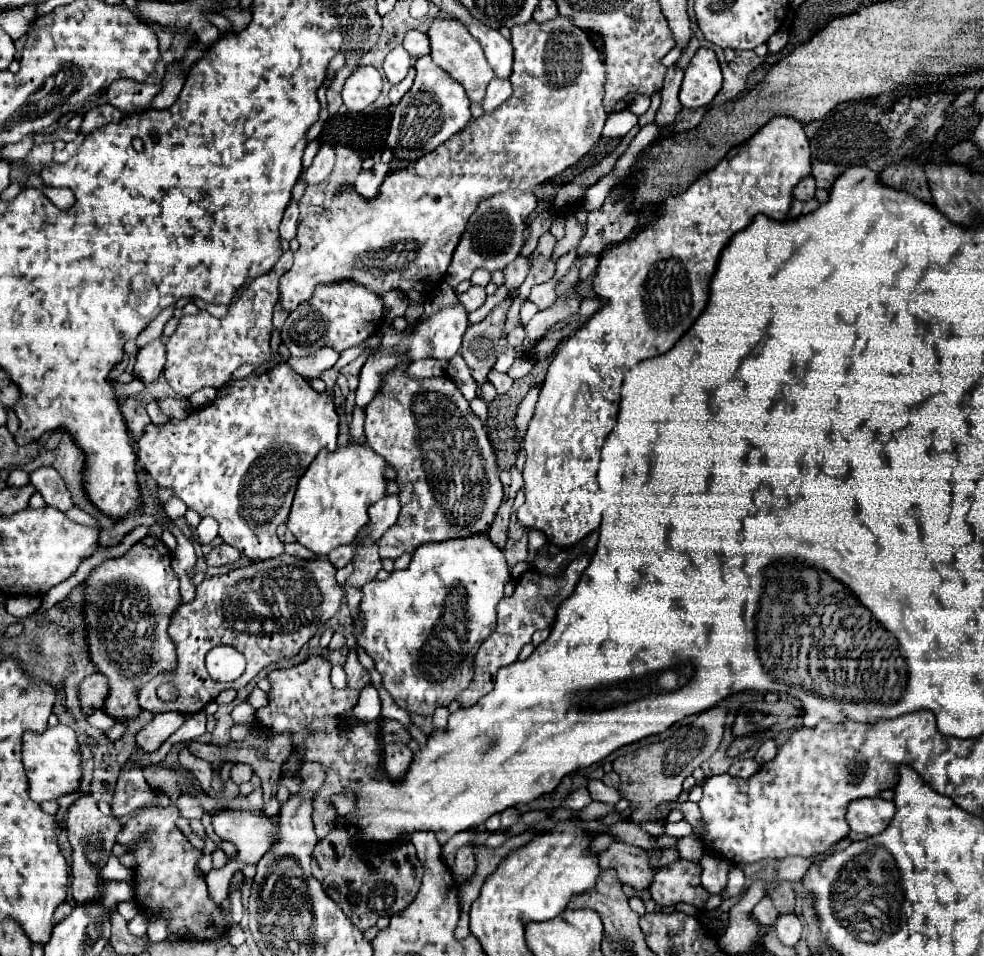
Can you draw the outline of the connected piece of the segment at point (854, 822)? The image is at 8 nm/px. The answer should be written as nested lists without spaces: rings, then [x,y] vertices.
[[[861,798],[853,800],[847,810],[847,822],[851,832],[863,832],[875,836],[887,828],[895,816],[895,804],[883,798]]]

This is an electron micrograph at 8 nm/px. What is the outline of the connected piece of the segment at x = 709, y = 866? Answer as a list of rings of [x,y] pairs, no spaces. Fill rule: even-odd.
[[[705,852],[701,858],[701,884],[709,894],[721,896],[727,886],[727,874],[729,874],[729,862],[713,852]]]

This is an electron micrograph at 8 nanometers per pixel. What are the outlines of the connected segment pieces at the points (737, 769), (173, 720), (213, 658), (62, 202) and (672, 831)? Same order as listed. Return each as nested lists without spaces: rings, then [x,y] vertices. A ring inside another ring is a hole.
[[[735,760],[729,768],[729,774],[739,778],[751,778],[759,770],[759,764],[755,760]]]
[[[166,712],[157,714],[148,723],[147,728],[143,728],[136,735],[136,741],[145,751],[151,753],[156,751],[166,740],[184,723],[185,715],[179,712]]]
[[[219,645],[207,653],[205,665],[212,679],[217,682],[230,682],[243,674],[246,660],[232,646]]]
[[[45,188],[45,194],[55,202],[59,208],[71,208],[75,204],[75,196],[71,190],[57,190],[57,188]]]
[[[681,820],[681,822],[675,822],[675,824],[665,824],[665,832],[669,834],[669,836],[675,836],[675,838],[681,838],[681,836],[687,836],[687,834],[691,834],[693,832],[693,828],[691,828],[691,824],[687,824],[685,820]]]

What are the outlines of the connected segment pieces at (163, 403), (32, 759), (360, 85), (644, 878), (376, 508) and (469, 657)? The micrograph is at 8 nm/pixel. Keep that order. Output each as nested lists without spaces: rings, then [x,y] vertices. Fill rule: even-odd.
[[[161,398],[159,400],[159,408],[165,412],[165,416],[175,418],[175,420],[183,420],[191,412],[189,402],[183,400],[183,398]]]
[[[63,724],[47,728],[45,734],[27,732],[23,736],[23,766],[29,780],[29,796],[35,802],[55,800],[63,794],[77,792],[81,784],[81,752],[75,732]]]
[[[359,66],[343,84],[343,104],[349,112],[361,112],[381,94],[381,88],[381,74],[373,66]]]
[[[609,844],[609,848],[599,854],[599,866],[603,870],[615,870],[619,880],[623,884],[629,884],[637,892],[647,890],[655,876],[653,868],[649,866],[647,852],[643,852],[641,848],[633,848],[629,844]]]
[[[385,494],[379,502],[375,502],[375,504],[369,508],[369,524],[359,532],[357,542],[359,542],[365,534],[371,534],[373,540],[379,540],[379,538],[397,522],[399,510],[401,510],[399,498]]]
[[[475,534],[459,540],[421,544],[413,552],[407,570],[395,570],[385,582],[371,580],[361,588],[363,598],[359,602],[359,614],[363,618],[363,630],[353,632],[353,636],[373,658],[383,686],[391,692],[397,706],[413,714],[429,716],[435,708],[449,706],[459,692],[469,686],[475,652],[495,630],[495,608],[503,598],[503,588],[509,578],[511,574],[503,550],[495,548],[485,534]]]

